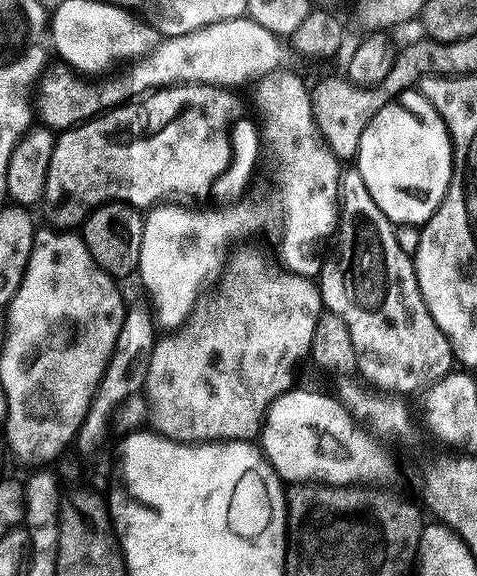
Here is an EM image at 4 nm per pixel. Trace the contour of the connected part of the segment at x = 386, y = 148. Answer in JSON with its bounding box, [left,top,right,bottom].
[357,90,453,226]

